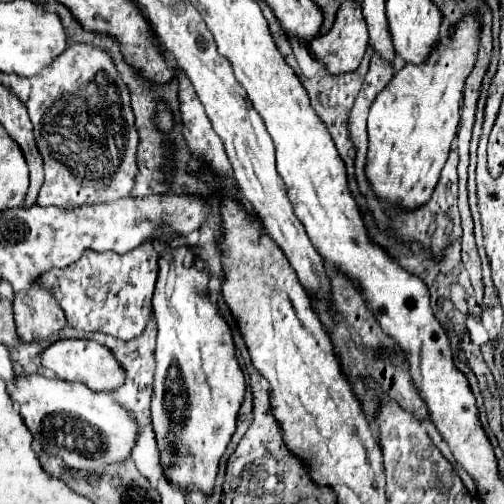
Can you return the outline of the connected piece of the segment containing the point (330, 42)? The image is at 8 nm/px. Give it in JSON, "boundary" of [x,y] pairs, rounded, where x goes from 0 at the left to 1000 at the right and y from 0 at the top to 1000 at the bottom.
{"boundary":[[[702,6],[702,10],[675,10],[671,26],[667,26],[667,46],[663,54],[643,65],[639,73],[627,73],[619,85],[615,85],[615,105],[619,113],[639,125],[655,149],[679,149],[679,145],[694,145],[694,141],[706,141],[722,105],[726,105],[726,93],[730,93],[730,81],[726,81],[730,65],[726,65],[726,46],[722,46],[722,34],[718,34],[718,22],[714,22],[714,10]]]}

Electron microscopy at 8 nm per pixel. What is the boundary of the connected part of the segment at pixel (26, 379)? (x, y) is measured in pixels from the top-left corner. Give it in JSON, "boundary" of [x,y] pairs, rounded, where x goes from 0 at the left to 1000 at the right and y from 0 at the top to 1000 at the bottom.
{"boundary":[[[36,740],[20,764],[20,788],[40,804],[40,823],[67,867],[71,891],[115,903],[147,931],[206,938],[218,923],[242,923],[274,871],[274,843],[258,819],[226,800],[218,780],[190,780],[163,760]]]}

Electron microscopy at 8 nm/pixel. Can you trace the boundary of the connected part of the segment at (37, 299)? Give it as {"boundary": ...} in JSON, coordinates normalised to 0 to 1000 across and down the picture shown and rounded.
{"boundary":[[[75,554],[56,577],[28,581],[24,617],[36,669],[52,681],[91,673],[131,645],[119,605],[107,597],[95,573],[75,565]]]}

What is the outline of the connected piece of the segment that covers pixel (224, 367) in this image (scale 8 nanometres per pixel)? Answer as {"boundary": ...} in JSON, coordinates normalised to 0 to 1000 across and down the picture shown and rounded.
{"boundary":[[[373,490],[341,498],[341,514],[317,518],[317,542],[306,573],[306,617],[313,633],[313,685],[310,685],[310,748],[302,784],[302,847],[317,895],[325,938],[353,954],[357,966],[385,958],[401,978],[421,978],[433,942],[433,915],[456,879],[468,851],[468,823],[484,788],[484,744],[468,716],[468,692],[452,641],[440,633],[433,605],[405,581],[413,573],[413,542],[369,534],[361,526]]]}

